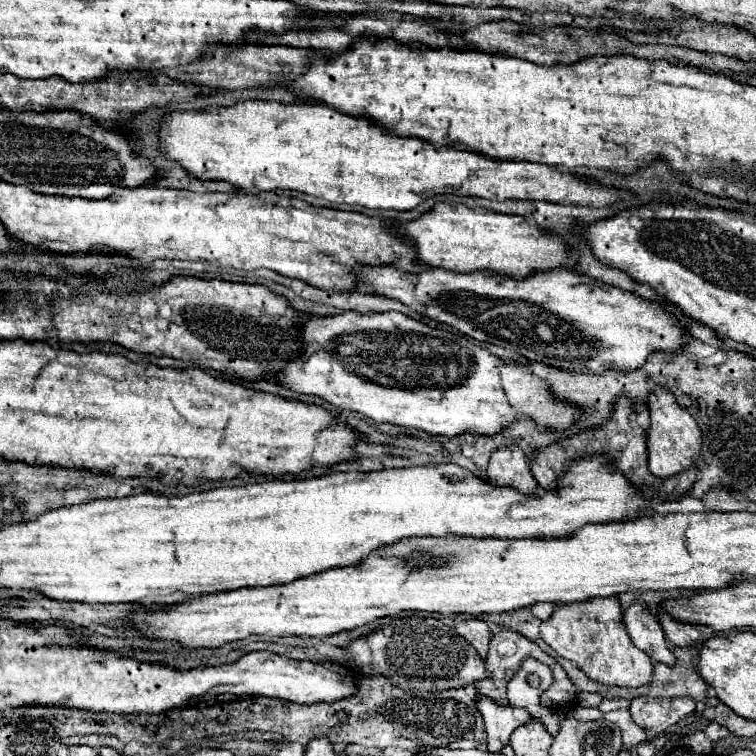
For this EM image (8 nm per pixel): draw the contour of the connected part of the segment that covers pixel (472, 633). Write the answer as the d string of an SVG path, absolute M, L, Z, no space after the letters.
M477 617L463 619L463 621L455 623L455 631L461 637L465 637L477 649L477 653L481 657L487 655L487 651L489 651L489 625L487 625L487 621L477 619Z

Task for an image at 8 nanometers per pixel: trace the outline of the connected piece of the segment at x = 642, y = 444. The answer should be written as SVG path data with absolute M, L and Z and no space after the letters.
M619 397L617 401L615 401L615 407L613 407L613 413L611 413L611 417L603 423L603 425L599 425L599 427L591 427L591 429L587 429L587 431L583 431L583 433L577 433L577 435L571 435L571 437L565 437L563 441L555 441L555 443L551 443L551 445L547 445L547 447L541 447L541 449L535 449L529 457L533 457L531 459L531 473L533 473L533 477L535 477L535 481L541 485L541 487L545 487L545 489L549 489L549 487L555 487L555 479L559 477L559 475L563 475L563 471L565 471L565 467L567 467L567 463L571 461L571 459L577 459L577 457L583 457L583 455L587 455L587 453L611 453L613 457L615 457L615 461L617 461L617 467L625 473L625 477L633 483L633 485L643 485L643 483L649 483L655 491L659 491L659 495L663 497L663 499L679 499L681 495L685 495L689 489L691 489L691 485L695 483L695 477L687 477L687 479L683 479L683 471L681 471L681 479L671 479L671 481L667 481L667 493L661 493L663 491L663 487L665 487L665 483L655 483L655 475L653 473L649 473L649 469L647 469L647 441L645 441L645 431L643 431L643 427L639 427L639 423L637 423L637 413L635 413L635 409L633 409L633 403L625 397Z

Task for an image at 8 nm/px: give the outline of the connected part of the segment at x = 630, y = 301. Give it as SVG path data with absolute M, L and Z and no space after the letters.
M377 265L359 267L359 271L355 271L355 277L359 279L359 283L369 285L373 293L397 299L415 313L449 325L451 329L469 335L475 341L527 353L531 363L537 361L561 369L587 369L593 373L607 369L631 371L641 367L649 353L675 353L683 343L683 329L677 325L677 319L665 313L657 303L639 299L629 291L593 281L587 275L579 275L563 267L551 271L533 271L525 279L515 279L509 275L497 275L493 271L455 273L447 269L425 269L421 273L401 273L393 265Z

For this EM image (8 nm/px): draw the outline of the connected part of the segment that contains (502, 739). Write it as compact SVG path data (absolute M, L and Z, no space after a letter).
M479 695L475 701L479 713L485 721L487 731L487 749L497 753L505 743L509 743L509 735L513 729L517 729L521 723L527 723L531 715L525 709L513 709L509 705L499 705L491 697Z

